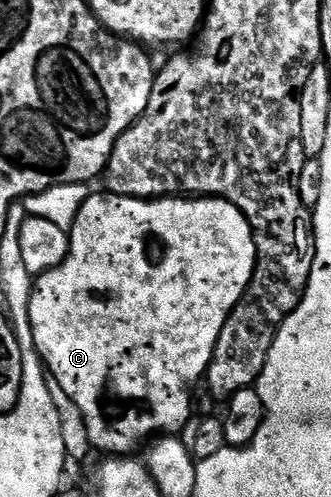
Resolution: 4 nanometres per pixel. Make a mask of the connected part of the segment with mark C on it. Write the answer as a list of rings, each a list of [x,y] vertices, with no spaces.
[[[109,192],[91,193],[88,200],[84,200],[84,204],[80,208],[80,212],[76,216],[74,225],[69,227],[70,250],[66,254],[66,258],[56,268],[52,268],[48,272],[37,275],[33,279],[33,290],[30,300],[30,320],[32,332],[35,336],[35,344],[38,349],[39,356],[45,363],[45,369],[48,371],[49,377],[55,378],[60,384],[60,388],[64,388],[64,392],[68,392],[68,396],[72,396],[72,404],[76,404],[76,408],[81,412],[82,419],[86,425],[88,432],[88,440],[91,447],[95,451],[103,450],[101,453],[106,456],[130,456],[135,453],[134,449],[145,443],[151,436],[174,436],[186,426],[186,421],[190,418],[190,389],[193,388],[194,382],[201,383],[203,381],[206,370],[210,366],[210,361],[214,355],[216,348],[216,340],[220,340],[220,332],[224,328],[224,324],[228,320],[228,316],[236,308],[236,304],[244,296],[244,292],[250,287],[250,281],[254,275],[254,269],[258,263],[258,253],[256,252],[256,240],[252,228],[248,224],[248,220],[244,216],[244,212],[240,212],[240,208],[236,208],[228,200],[223,198],[211,198],[209,196],[167,196],[165,198],[129,198],[128,196],[120,196]]]

